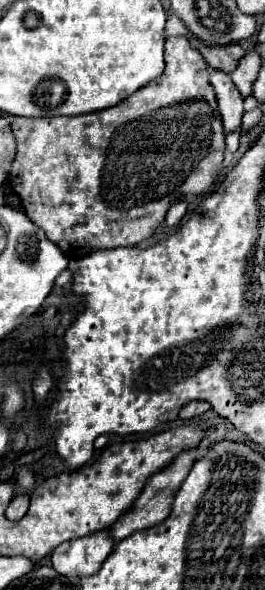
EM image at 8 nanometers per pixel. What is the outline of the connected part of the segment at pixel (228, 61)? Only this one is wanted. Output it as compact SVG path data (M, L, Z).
M189 38L189 42L207 58L207 62L215 68L215 70L223 70L227 74L233 72L233 66L241 60L241 54L245 54L245 50L239 44L231 44L231 46L205 46L195 38Z

